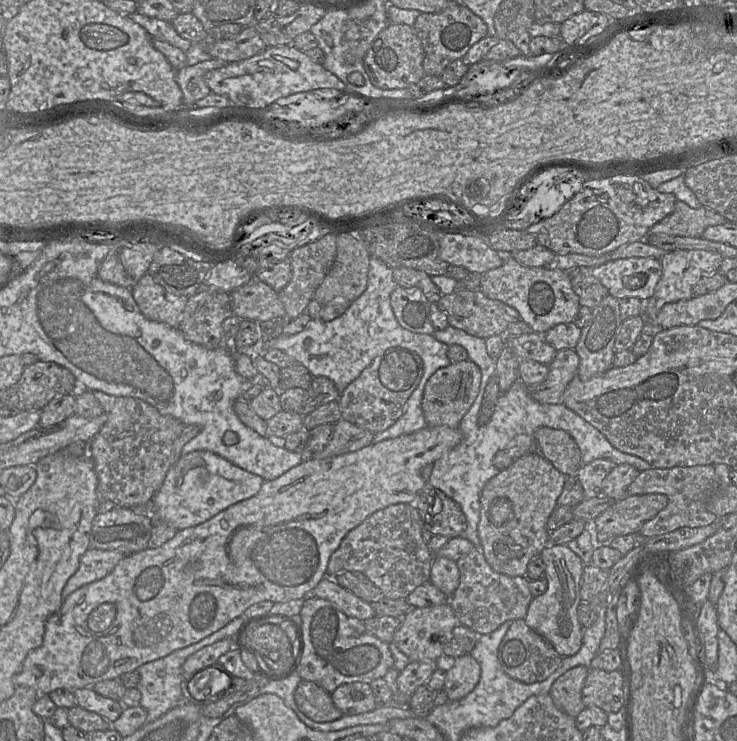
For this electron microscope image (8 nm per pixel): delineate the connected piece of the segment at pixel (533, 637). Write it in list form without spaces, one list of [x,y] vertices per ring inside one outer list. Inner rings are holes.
[[[524,619],[514,620],[498,648],[498,661],[505,674],[526,684],[548,678],[561,664],[562,657],[541,635],[531,630]]]

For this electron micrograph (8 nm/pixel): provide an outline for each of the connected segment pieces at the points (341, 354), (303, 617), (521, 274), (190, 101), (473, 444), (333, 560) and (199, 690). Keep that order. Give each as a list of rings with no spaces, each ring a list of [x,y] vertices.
[[[371,256],[366,290],[339,317],[331,321],[311,319],[303,331],[292,336],[280,335],[267,342],[259,343],[255,354],[269,349],[278,349],[306,367],[313,377],[325,376],[335,384],[341,394],[360,373],[376,358],[390,348],[404,348],[418,354],[423,362],[423,375],[418,386],[408,398],[403,414],[390,427],[374,435],[371,443],[397,438],[427,426],[422,412],[422,397],[429,378],[439,368],[450,365],[448,345],[433,335],[421,334],[403,328],[393,313],[390,295],[398,284],[393,278],[393,269],[382,260]]]
[[[306,597],[298,616],[302,623],[304,649],[297,673],[303,680],[311,681],[333,692],[342,684],[352,682],[370,683],[375,679],[383,678],[393,667],[393,656],[389,644],[369,633],[362,621],[348,617],[333,603],[317,597]]]
[[[511,255],[504,256],[501,266],[481,275],[480,291],[486,297],[502,301],[516,309],[520,319],[540,335],[558,324],[573,322],[580,307],[568,272],[548,267],[526,267]]]
[[[212,58],[193,66],[186,66],[177,71],[176,82],[182,91],[183,103],[185,105],[193,105],[198,100],[208,96],[211,90],[205,82],[205,75],[226,64],[222,60]]]
[[[481,371],[479,393],[458,427],[462,435],[460,443],[436,462],[426,465],[421,471],[421,476],[428,486],[441,490],[460,506],[467,520],[467,527],[462,537],[467,538],[475,548],[480,549],[478,524],[481,492],[486,483],[501,471],[493,464],[494,456],[520,436],[531,437],[536,442],[535,431],[539,427],[547,426],[566,431],[578,445],[583,464],[589,464],[597,459],[608,459],[616,465],[629,464],[640,472],[652,467],[645,460],[616,449],[597,428],[565,405],[536,401],[530,396],[526,384],[521,380],[516,381],[508,391],[500,393],[489,421],[480,425],[479,412],[483,404],[483,395],[481,395],[483,387]]]
[[[400,503],[388,506],[377,512],[373,513],[369,516],[366,520],[364,520],[360,525],[356,528],[352,529],[347,533],[344,537],[338,549],[331,555],[328,565],[327,565],[327,576],[335,576],[341,572],[361,572],[363,573],[376,587],[380,589],[383,593],[385,598],[388,599],[406,599],[408,595],[414,591],[418,586],[430,581],[430,572],[431,572],[431,565],[433,561],[433,553],[429,550],[428,545],[424,541],[422,537],[422,518],[418,510],[408,504],[408,503]]]
[[[212,666],[200,670],[187,681],[187,688],[197,701],[217,698],[229,687],[228,674]]]

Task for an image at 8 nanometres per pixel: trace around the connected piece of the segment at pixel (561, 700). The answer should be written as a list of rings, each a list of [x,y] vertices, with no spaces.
[[[585,666],[571,668],[553,683],[549,692],[555,706],[575,719],[586,708],[582,689],[588,672],[589,667]]]

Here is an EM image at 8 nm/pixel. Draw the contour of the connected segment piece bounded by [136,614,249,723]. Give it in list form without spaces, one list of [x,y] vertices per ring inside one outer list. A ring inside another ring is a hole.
[[[242,614],[199,642],[176,650],[163,658],[145,663],[136,669],[140,675],[140,681],[137,685],[137,689],[141,693],[140,706],[147,711],[146,723],[157,720],[169,710],[184,702],[184,697],[182,694],[182,682],[185,680],[185,675],[183,674],[182,665],[186,659],[199,651],[201,648],[211,645],[219,640],[232,638],[232,641],[234,642],[237,634],[243,625],[248,621],[248,619],[249,617],[245,617],[245,615]]]

